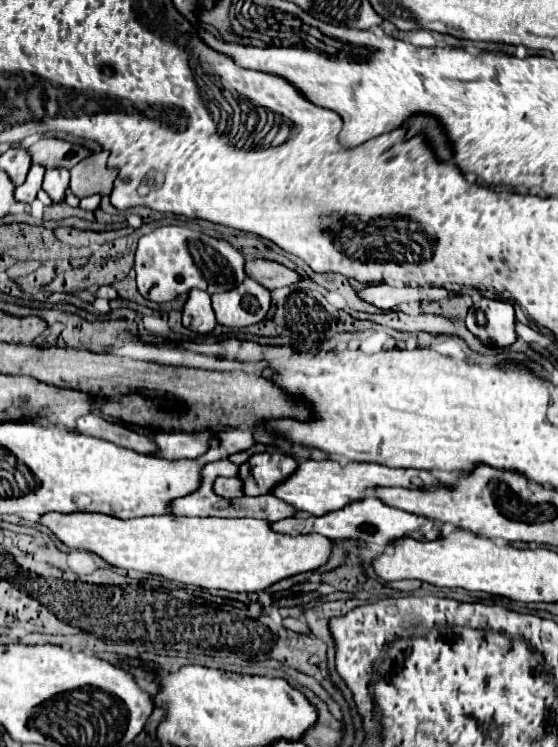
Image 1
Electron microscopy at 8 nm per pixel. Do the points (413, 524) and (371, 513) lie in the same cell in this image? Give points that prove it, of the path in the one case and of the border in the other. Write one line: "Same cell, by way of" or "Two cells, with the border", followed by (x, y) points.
Same cell, by way of (391, 530)

